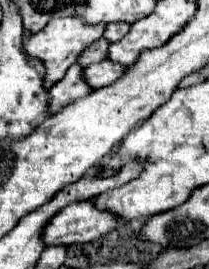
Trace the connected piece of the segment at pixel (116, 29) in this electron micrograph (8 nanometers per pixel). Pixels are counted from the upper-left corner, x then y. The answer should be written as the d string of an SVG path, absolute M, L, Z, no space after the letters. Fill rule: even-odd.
M126 22L108 24L108 26L106 26L106 34L104 34L104 38L108 38L110 42L118 42L118 40L122 40L124 34L128 34L130 26L132 26L132 24L126 24Z

